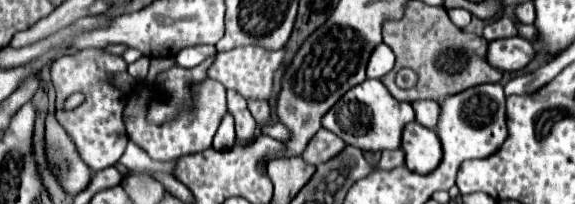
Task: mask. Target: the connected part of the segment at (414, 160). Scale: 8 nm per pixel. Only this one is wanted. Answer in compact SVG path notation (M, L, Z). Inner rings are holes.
M412 121L402 131L402 151L404 163L414 173L430 173L440 163L442 147L434 135L434 131L422 127L420 123Z

